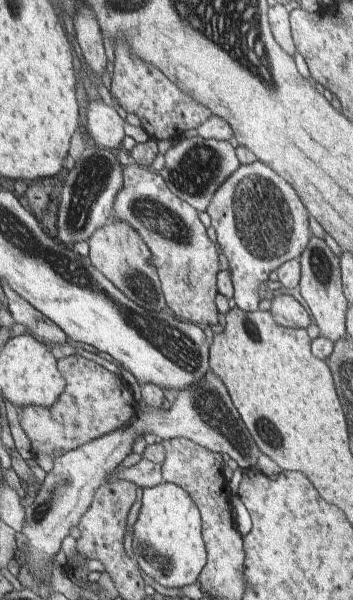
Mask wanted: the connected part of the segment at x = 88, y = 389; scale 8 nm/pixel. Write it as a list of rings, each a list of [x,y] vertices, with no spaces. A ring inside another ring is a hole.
[[[75,354],[66,357],[59,355],[58,369],[64,376],[66,385],[57,401],[50,407],[27,405],[17,408],[19,424],[31,442],[33,454],[47,454],[47,456],[56,459],[81,445],[112,433],[129,423],[136,416],[138,402],[135,401],[130,387],[122,377],[112,373],[106,367]]]

